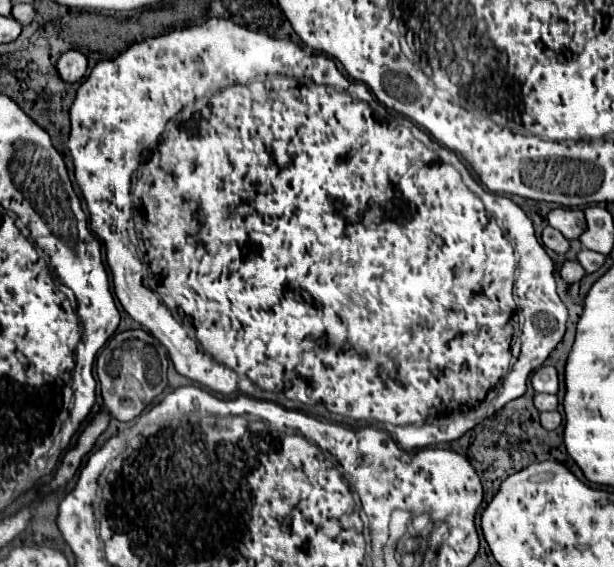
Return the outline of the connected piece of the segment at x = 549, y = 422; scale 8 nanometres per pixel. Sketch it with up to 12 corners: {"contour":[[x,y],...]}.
{"contour":[[542,412],[540,422],[546,430],[560,426],[560,412]]}

